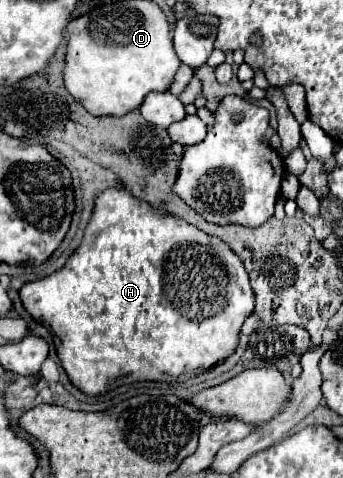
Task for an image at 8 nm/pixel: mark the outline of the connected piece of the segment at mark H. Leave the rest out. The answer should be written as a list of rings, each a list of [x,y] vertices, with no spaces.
[[[113,186],[107,190],[101,190],[95,194],[93,200],[93,214],[91,220],[83,232],[83,240],[79,244],[79,248],[67,258],[65,266],[41,280],[35,282],[27,282],[21,290],[19,290],[23,308],[41,324],[51,326],[53,334],[53,342],[61,366],[65,368],[69,380],[87,394],[99,394],[107,390],[107,384],[115,378],[127,378],[129,382],[143,382],[143,380],[157,380],[157,382],[183,382],[189,378],[195,378],[197,374],[203,374],[205,370],[209,370],[211,366],[223,362],[225,358],[229,358],[239,342],[239,330],[241,324],[245,322],[245,318],[251,314],[255,302],[253,302],[253,290],[249,286],[249,276],[241,264],[241,260],[237,258],[235,252],[229,250],[229,246],[215,238],[209,236],[205,232],[201,232],[197,226],[185,222],[181,216],[169,214],[165,210],[155,210],[149,202],[139,200],[137,196],[133,196],[131,192],[127,192],[121,186]]]

